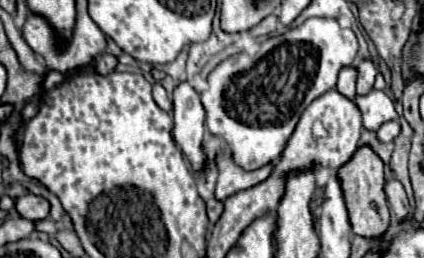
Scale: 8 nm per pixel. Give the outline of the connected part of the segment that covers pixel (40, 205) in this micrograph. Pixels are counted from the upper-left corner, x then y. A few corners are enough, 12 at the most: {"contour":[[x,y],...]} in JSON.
{"contour":[[26,194],[16,200],[20,216],[36,222],[50,214],[50,202]]}

